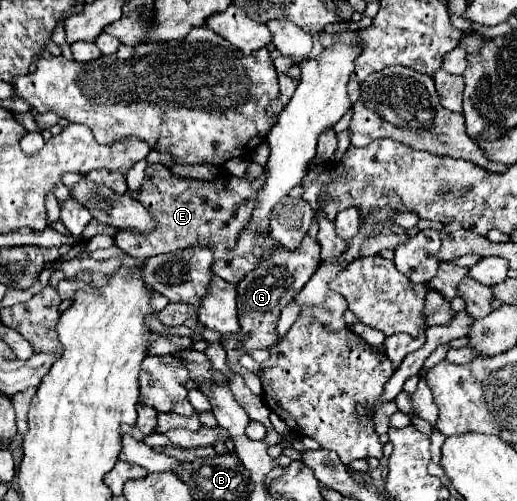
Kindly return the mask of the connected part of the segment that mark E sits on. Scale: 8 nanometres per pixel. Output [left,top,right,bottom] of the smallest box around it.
[115,166,281,284]

